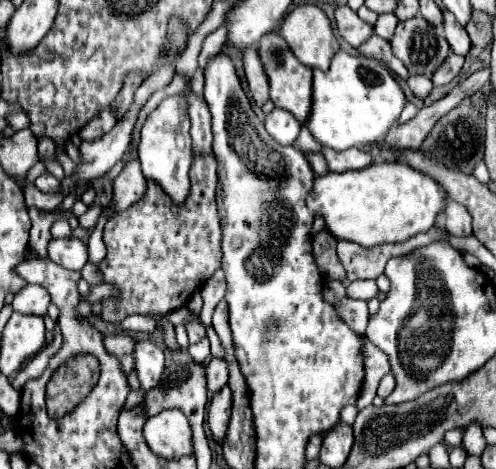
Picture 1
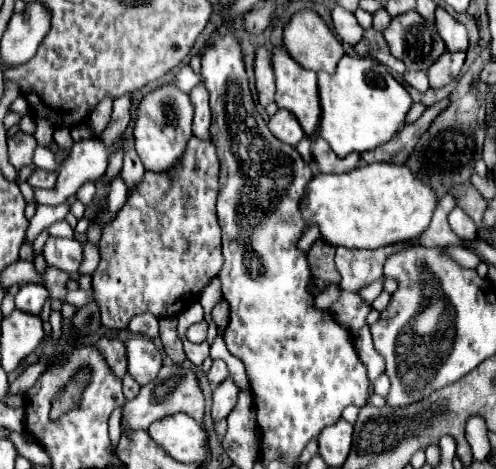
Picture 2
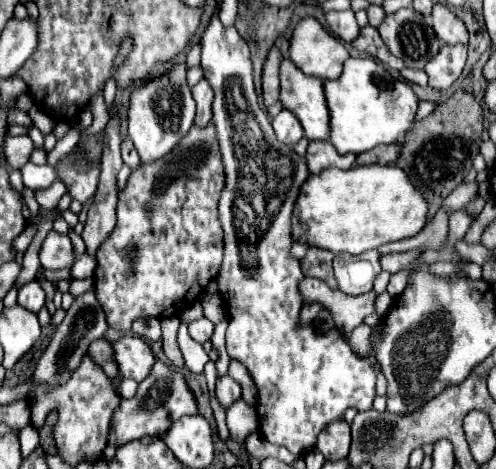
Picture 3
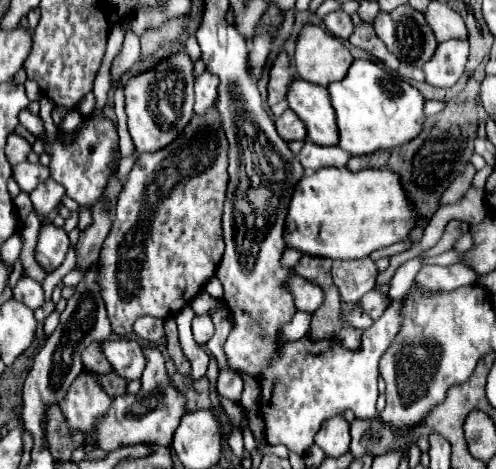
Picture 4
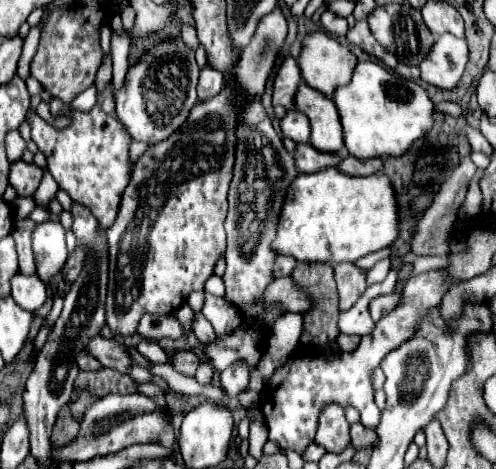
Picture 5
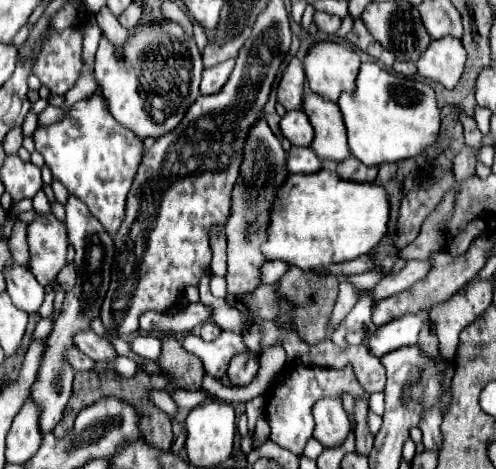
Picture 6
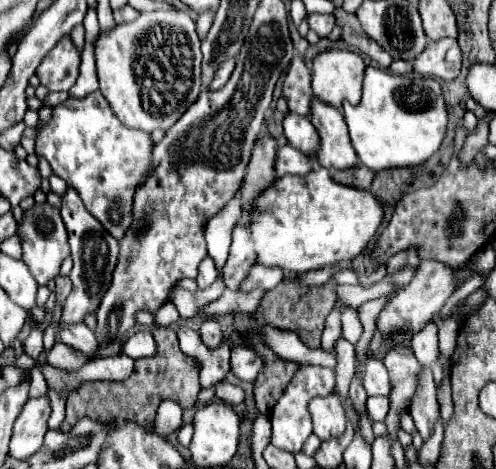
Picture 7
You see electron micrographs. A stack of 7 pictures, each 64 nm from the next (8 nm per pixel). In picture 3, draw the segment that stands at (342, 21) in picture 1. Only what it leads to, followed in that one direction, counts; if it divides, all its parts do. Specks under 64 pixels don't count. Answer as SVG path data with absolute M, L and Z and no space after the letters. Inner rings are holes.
M352 10L328 12L328 14L326 14L326 22L328 22L332 34L338 36L340 40L348 42L348 44L350 44L350 42L358 36L358 32L360 32L360 28L358 28L358 24L356 24L356 18L354 18L354 12L352 12Z

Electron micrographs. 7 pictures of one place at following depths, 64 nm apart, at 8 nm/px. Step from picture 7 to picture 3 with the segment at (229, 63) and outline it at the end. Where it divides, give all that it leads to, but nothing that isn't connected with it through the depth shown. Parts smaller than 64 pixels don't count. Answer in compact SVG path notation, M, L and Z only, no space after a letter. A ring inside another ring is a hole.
M202 78L194 88L192 88L194 100L196 100L196 120L194 124L200 124L204 128L204 124L208 124L212 120L212 100L214 100L214 92L212 86L206 78Z

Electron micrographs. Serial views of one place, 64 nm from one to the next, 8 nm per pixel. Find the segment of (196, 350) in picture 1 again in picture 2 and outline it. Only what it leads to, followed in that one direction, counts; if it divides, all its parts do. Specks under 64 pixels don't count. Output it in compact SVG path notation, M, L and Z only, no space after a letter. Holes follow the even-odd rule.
M182 338L182 344L184 344L184 352L186 352L186 358L194 364L194 366L202 366L202 362L208 358L208 342L202 342L202 344L194 344L190 342L188 338Z

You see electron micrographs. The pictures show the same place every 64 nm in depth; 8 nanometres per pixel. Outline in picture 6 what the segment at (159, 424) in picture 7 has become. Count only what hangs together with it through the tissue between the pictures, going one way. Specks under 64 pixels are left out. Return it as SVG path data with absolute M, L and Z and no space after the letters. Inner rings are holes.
M152 390L150 392L150 399L159 409L168 414L170 418L176 416L178 406L176 406L176 402L170 398L170 395L166 391Z

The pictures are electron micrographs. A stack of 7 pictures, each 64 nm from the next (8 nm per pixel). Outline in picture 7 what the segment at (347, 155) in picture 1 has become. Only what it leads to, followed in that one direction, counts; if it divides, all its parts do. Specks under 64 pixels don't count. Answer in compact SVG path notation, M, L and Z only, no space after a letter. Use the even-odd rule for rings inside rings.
M280 146L276 150L276 162L274 162L274 172L276 176L284 176L284 174L298 174L304 176L308 174L312 168L316 168L316 160L302 156L302 152L298 152L292 146Z

